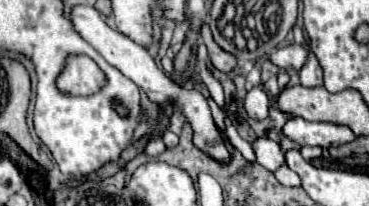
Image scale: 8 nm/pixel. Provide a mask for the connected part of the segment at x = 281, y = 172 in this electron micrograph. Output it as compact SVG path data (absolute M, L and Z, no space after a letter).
M284 163L284 165L280 165L276 171L274 171L274 175L276 175L276 179L282 183L282 185L286 185L286 187L298 187L300 185L300 177Z

